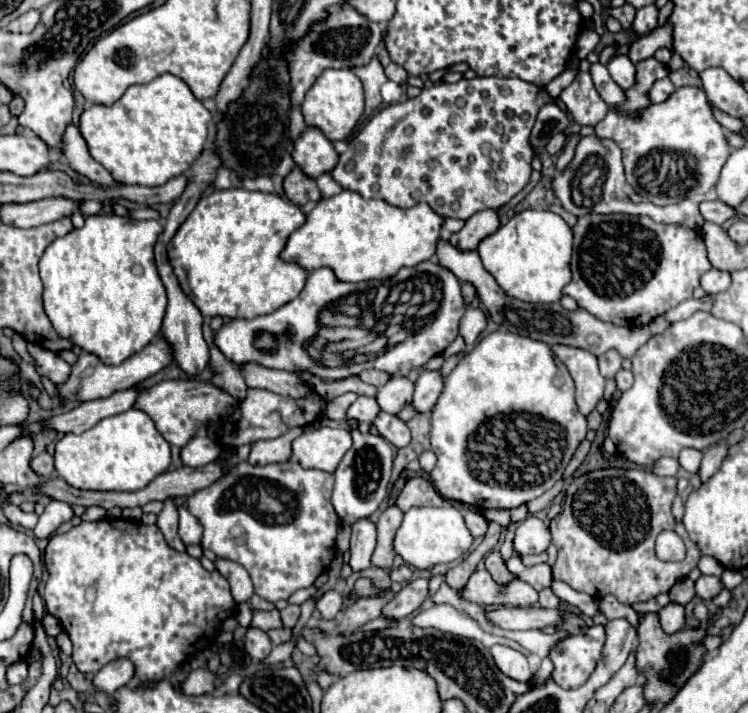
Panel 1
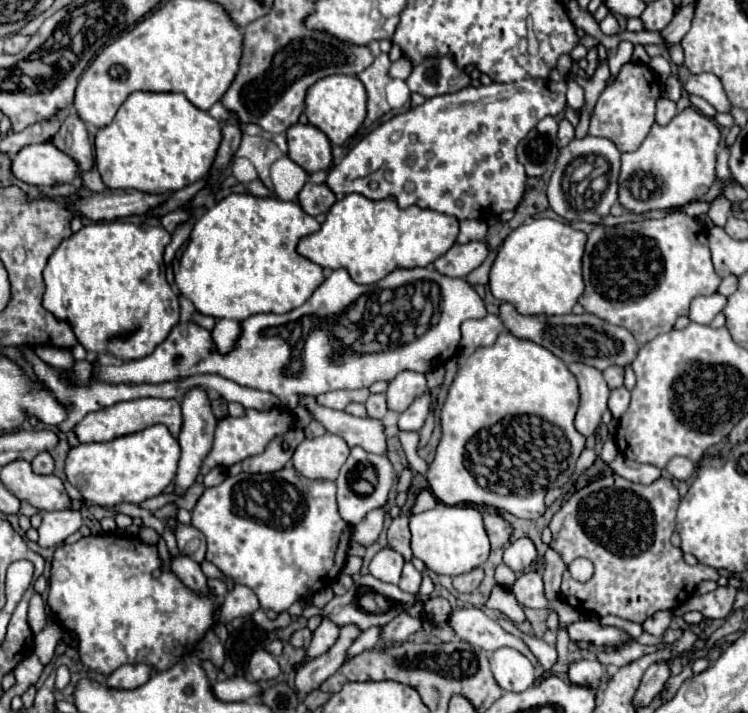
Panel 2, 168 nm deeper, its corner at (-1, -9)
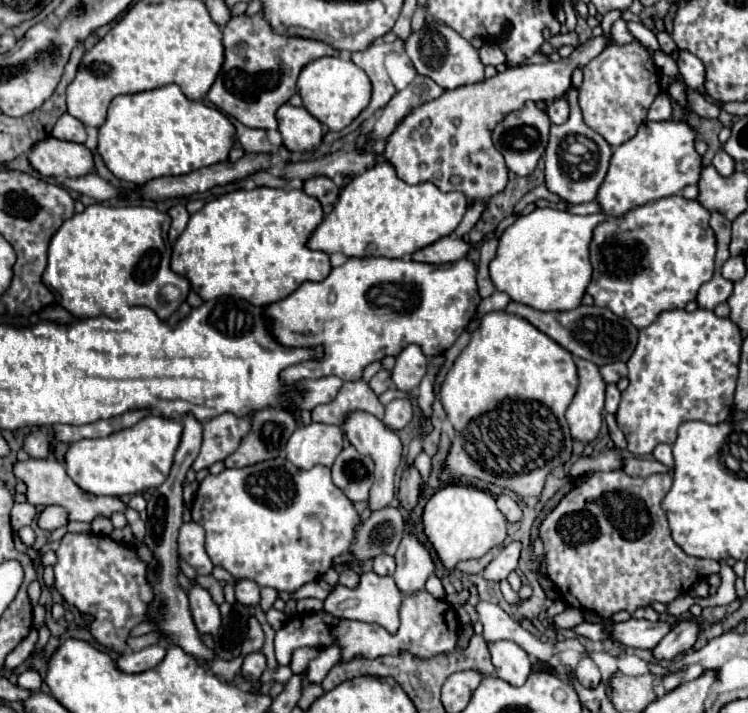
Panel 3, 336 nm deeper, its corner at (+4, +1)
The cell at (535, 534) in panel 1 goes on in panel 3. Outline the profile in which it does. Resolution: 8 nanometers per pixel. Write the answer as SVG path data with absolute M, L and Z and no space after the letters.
M508 543L498 557L494 557L488 567L484 569L482 577L488 581L502 581L506 579L516 567L518 567L518 557L520 557L520 543Z

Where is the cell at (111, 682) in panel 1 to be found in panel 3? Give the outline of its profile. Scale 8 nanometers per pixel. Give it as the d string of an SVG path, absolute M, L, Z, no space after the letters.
M150 645L142 651L126 651L120 655L118 669L124 673L142 673L148 671L152 667L156 667L166 655L166 647L164 645Z

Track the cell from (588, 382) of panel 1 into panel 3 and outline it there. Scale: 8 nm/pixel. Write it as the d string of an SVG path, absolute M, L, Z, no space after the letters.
M576 357L580 385L578 391L566 411L566 421L570 425L570 433L574 439L582 443L590 443L596 439L602 427L602 411L604 411L604 379L594 363Z

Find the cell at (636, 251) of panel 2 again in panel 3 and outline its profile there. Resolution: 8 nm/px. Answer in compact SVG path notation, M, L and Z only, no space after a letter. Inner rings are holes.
M672 195L648 203L644 207L632 209L624 219L608 219L600 223L594 231L594 239L590 243L590 259L594 267L592 283L588 285L588 293L594 297L598 307L606 307L618 317L632 321L638 329L648 327L662 311L668 309L684 309L688 301L694 301L698 289L708 283L714 275L714 255L716 255L716 235L708 225L710 211L706 211L698 201L688 201L682 195ZM620 225L644 225L640 233L632 239L624 239L626 243L618 243Z

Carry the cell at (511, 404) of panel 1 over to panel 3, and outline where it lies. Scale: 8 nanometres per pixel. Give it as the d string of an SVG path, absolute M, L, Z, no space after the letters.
M494 311L480 317L470 343L458 355L440 387L440 401L456 429L442 479L450 481L452 475L476 477L508 487L510 491L522 495L528 505L536 505L546 475L570 461L572 437L564 411L570 405L576 389L578 375L572 353L536 329L530 321L506 311Z

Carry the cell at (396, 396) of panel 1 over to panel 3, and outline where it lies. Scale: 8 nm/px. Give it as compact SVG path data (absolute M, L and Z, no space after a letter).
M408 345L398 357L392 369L392 381L400 391L414 391L426 375L428 357L418 345Z

